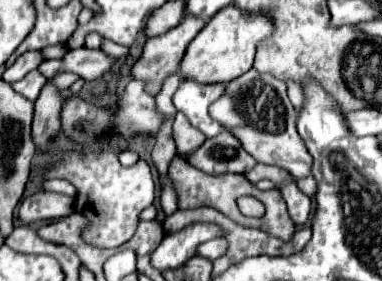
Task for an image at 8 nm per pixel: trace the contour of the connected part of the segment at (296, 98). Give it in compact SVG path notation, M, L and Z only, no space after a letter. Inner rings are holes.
M287 81L287 89L289 89L289 97L291 97L291 103L295 109L301 107L303 103L303 95L301 95L301 85L295 83L295 81Z

